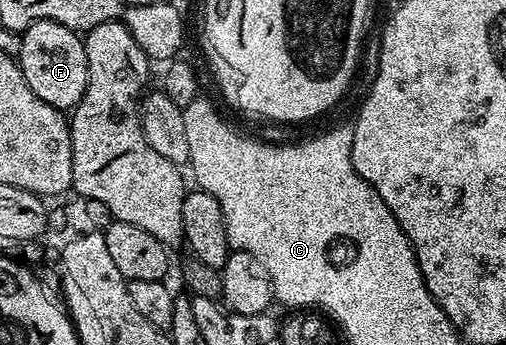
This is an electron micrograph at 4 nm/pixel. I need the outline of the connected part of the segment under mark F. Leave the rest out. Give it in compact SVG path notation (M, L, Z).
M35 19L26 31L20 32L20 36L19 62L27 85L31 85L34 93L43 97L47 105L59 108L62 113L76 107L87 89L89 76L84 38L67 25L59 25L50 19Z

